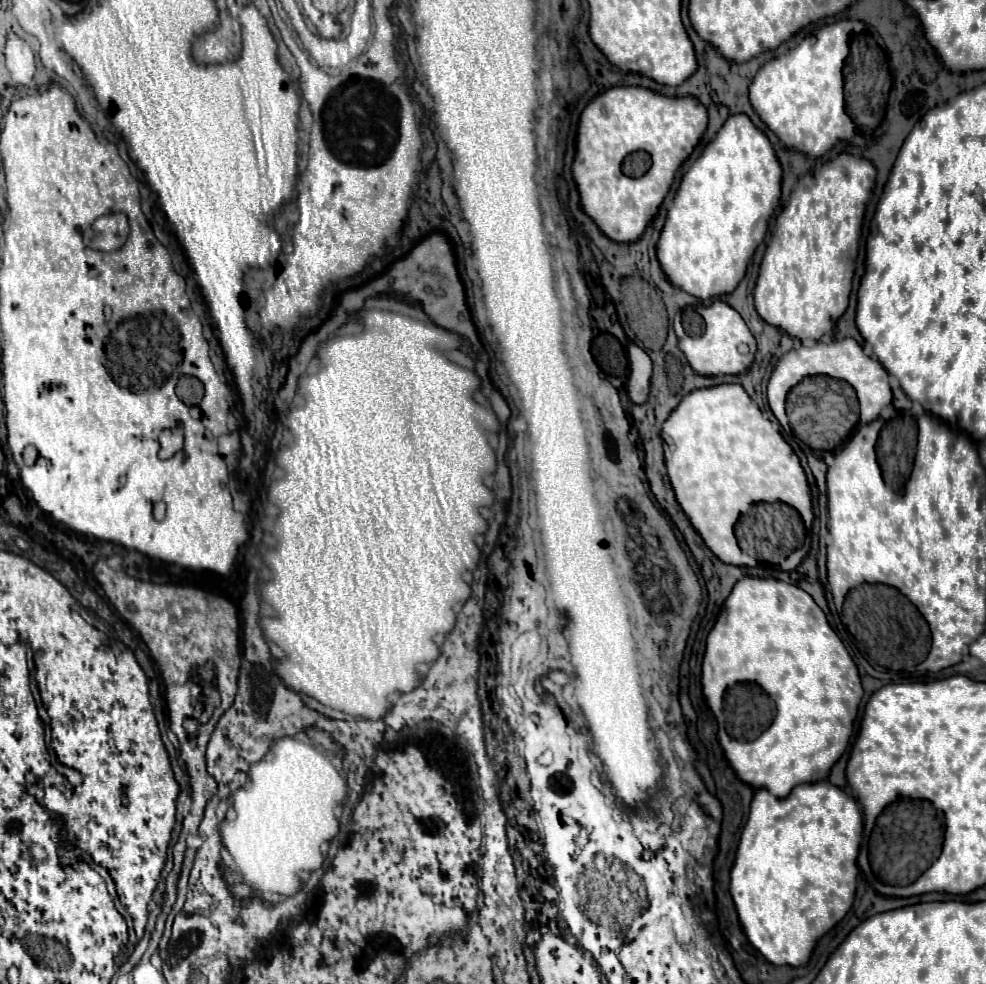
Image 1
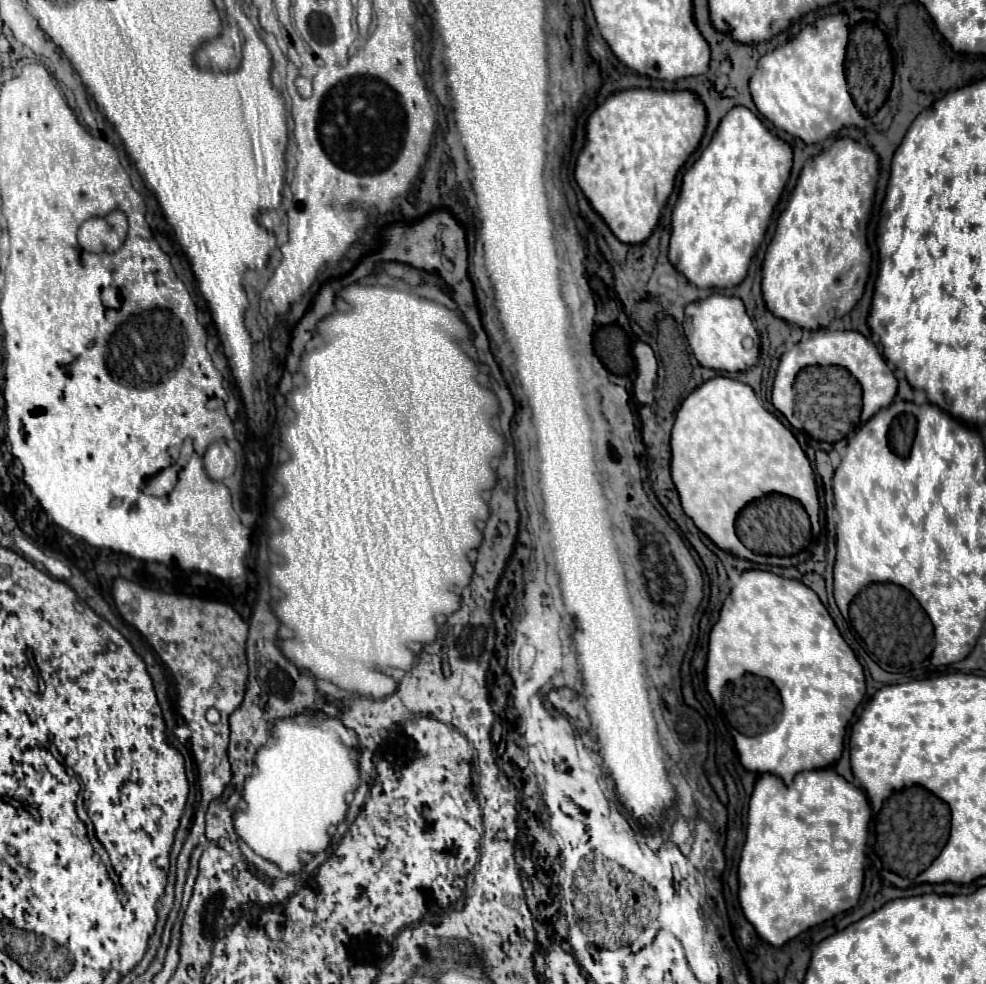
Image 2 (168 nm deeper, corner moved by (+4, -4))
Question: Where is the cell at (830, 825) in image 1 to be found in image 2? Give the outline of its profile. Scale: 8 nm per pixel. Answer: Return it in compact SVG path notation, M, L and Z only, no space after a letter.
M834 769L798 773L790 787L774 775L762 775L750 797L748 831L738 865L738 901L758 937L772 947L784 947L800 933L824 923L858 903L864 881L864 847L870 805L862 789L850 785Z

